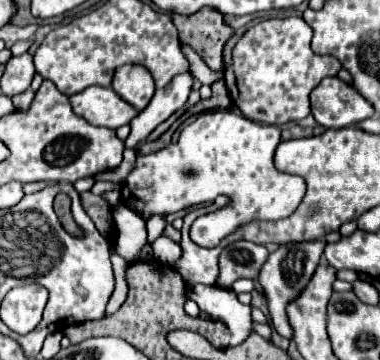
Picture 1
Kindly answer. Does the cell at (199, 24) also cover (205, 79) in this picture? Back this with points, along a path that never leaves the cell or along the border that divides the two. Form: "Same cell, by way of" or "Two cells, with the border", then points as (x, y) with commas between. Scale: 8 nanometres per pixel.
Two cells, with the border (181, 43), (187, 43), (189, 46), (192, 46), (193, 50), (196, 50), (199, 56), (202, 56), (202, 59), (211, 70), (224, 73)

